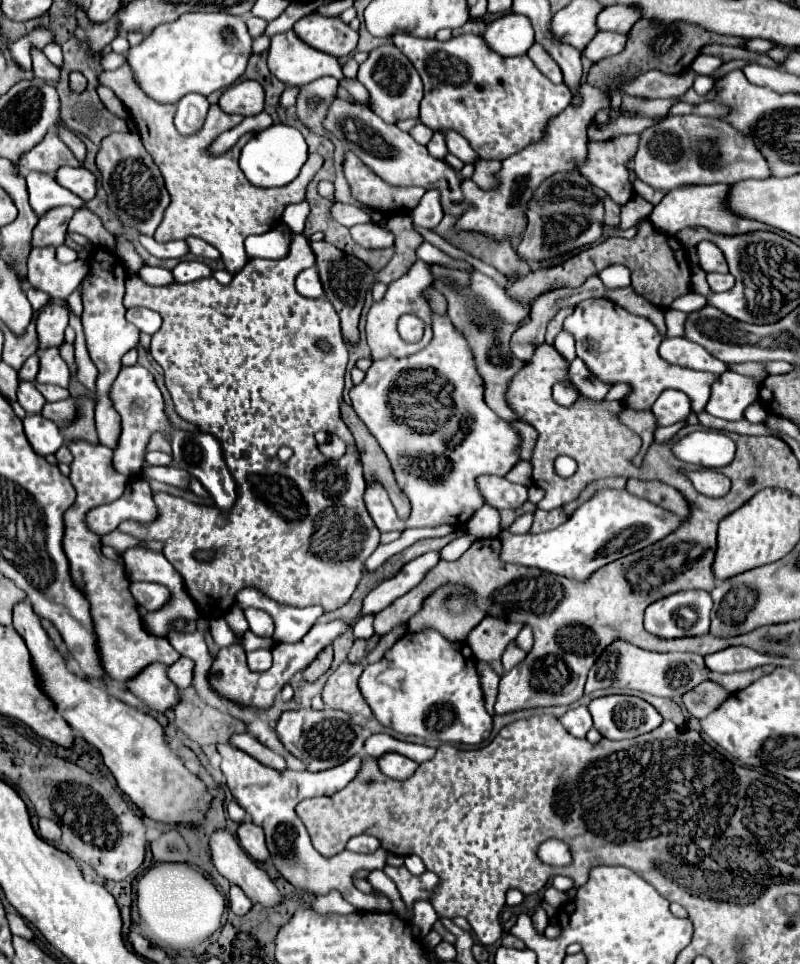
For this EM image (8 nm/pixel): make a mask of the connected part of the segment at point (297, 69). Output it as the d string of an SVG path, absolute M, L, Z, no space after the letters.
M293 30L275 34L271 38L269 70L273 76L289 86L309 84L321 76L333 76L337 80L343 80L337 58L301 42L301 38L295 36Z

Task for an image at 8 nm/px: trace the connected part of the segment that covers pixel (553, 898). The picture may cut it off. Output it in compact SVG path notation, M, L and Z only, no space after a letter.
M549 886L549 888L545 890L545 900L547 900L549 904L553 904L553 906L561 906L561 904L565 904L569 898L567 898L565 892L559 892L559 890L555 890L553 886Z

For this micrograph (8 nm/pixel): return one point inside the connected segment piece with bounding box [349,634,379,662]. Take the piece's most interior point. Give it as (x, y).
(359, 650)

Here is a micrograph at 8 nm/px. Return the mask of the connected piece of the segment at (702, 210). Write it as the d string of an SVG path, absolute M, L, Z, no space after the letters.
M711 184L711 186L685 186L671 190L651 212L649 220L655 224L660 232L673 231L675 228L689 228L689 226L705 226L709 230L719 230L723 235L740 235L755 230L771 230L767 224L761 224L757 220L749 220L731 213L725 208L725 196L729 194L727 184Z

